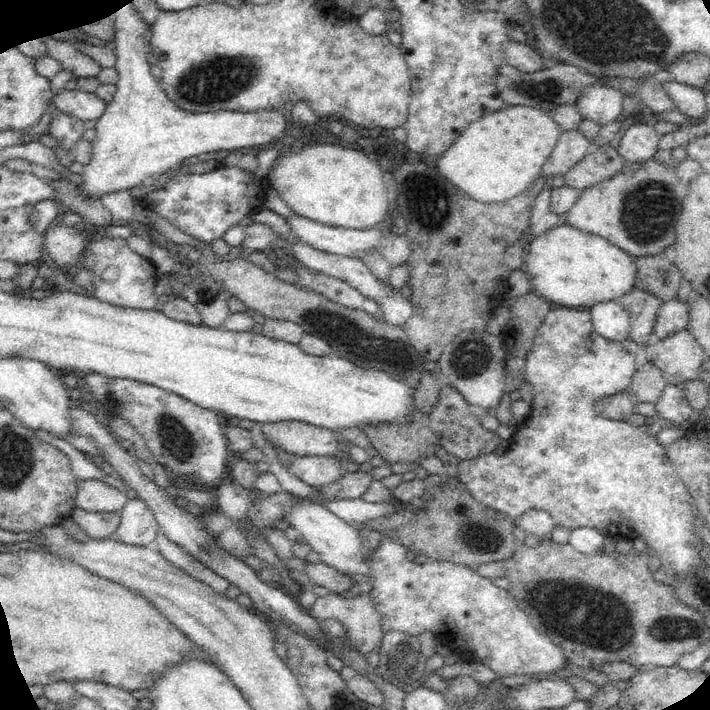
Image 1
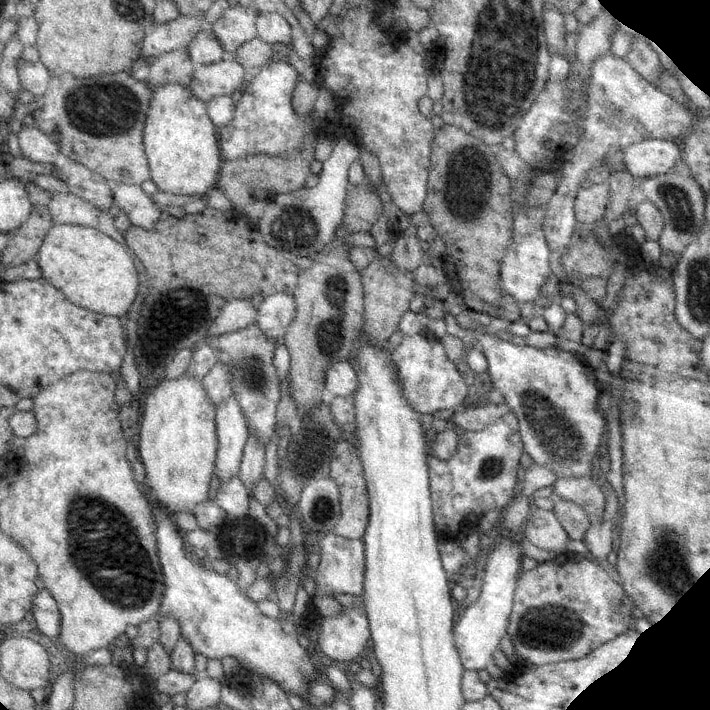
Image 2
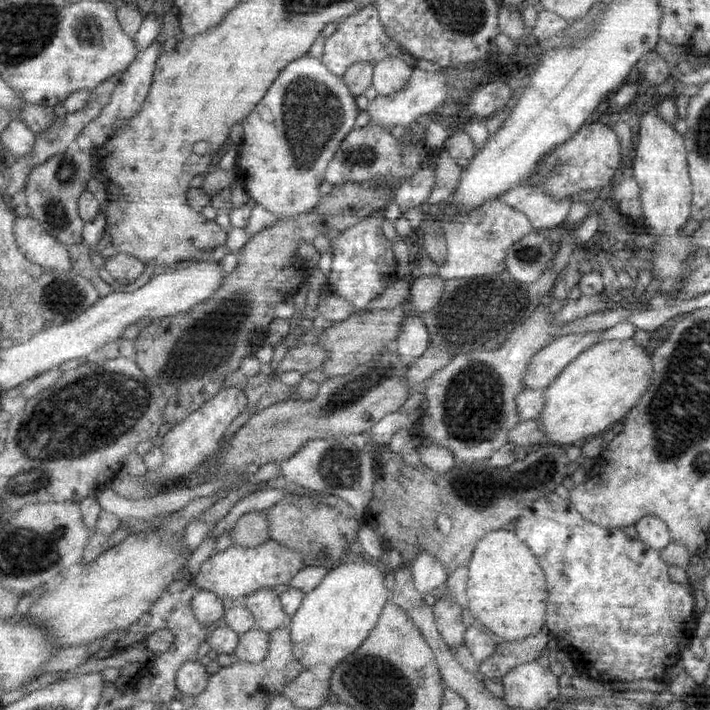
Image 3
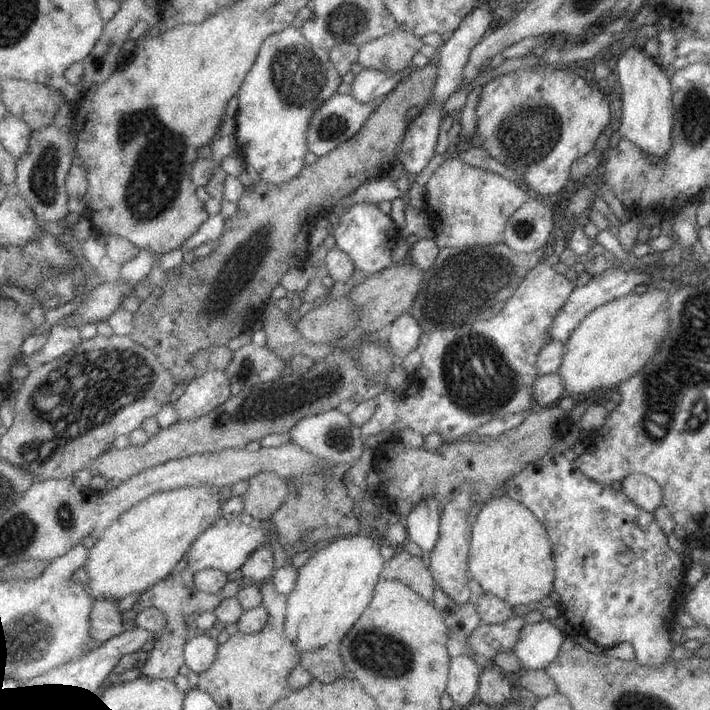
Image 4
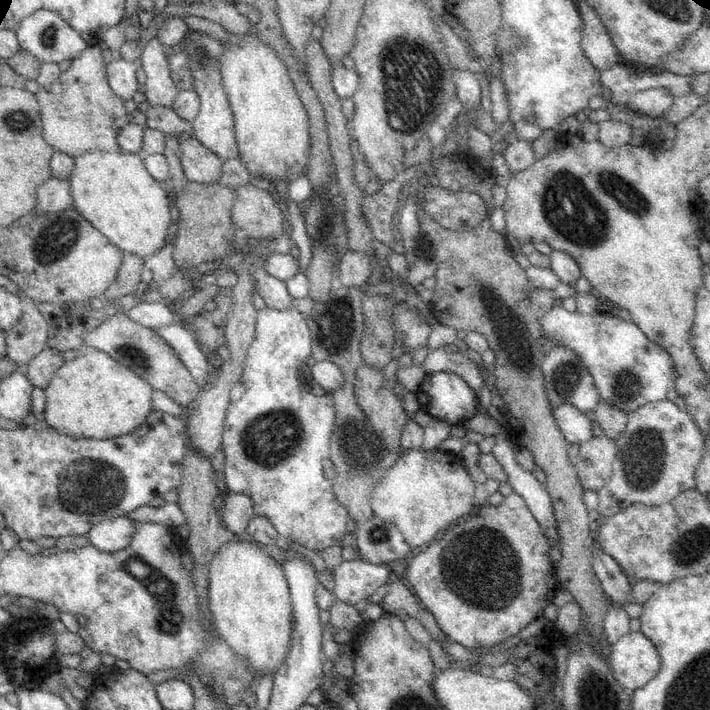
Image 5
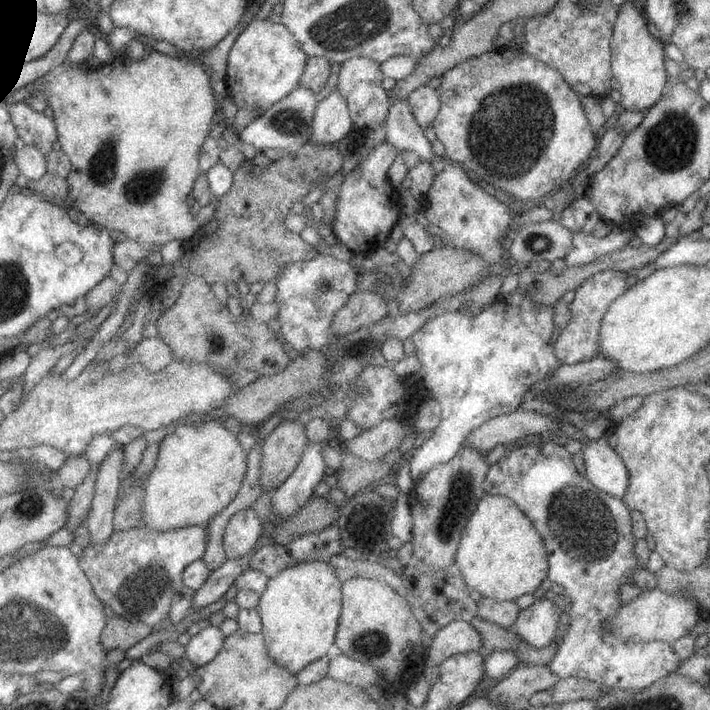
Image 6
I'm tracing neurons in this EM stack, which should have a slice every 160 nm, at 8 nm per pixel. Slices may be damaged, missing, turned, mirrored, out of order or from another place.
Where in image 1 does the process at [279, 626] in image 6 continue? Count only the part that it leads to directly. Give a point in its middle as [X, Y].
[572, 268]

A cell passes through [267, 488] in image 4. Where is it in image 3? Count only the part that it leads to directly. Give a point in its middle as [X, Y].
[251, 530]

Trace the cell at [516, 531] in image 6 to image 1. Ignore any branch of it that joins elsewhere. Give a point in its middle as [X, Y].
[496, 158]

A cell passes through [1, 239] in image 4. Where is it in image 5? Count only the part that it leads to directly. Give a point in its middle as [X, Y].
[599, 53]

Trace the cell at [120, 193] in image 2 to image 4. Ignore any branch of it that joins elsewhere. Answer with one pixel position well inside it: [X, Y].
[421, 526]

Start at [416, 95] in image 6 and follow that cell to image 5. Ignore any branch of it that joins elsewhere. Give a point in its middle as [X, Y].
[524, 482]

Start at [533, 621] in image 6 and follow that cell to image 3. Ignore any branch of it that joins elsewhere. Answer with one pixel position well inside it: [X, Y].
[527, 688]

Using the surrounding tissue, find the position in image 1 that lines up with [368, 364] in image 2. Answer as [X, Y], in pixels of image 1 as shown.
[319, 376]

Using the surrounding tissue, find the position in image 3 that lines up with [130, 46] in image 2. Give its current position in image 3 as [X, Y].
[308, 708]

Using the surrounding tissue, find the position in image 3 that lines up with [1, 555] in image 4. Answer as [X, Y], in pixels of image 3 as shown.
[3, 574]

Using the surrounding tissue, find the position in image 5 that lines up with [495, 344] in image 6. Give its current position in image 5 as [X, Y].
[289, 474]

